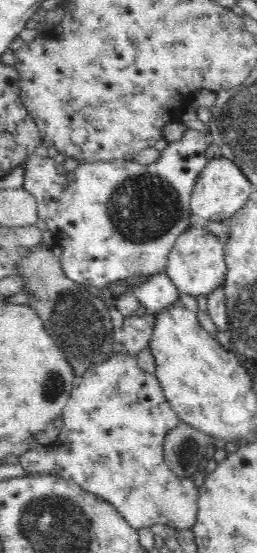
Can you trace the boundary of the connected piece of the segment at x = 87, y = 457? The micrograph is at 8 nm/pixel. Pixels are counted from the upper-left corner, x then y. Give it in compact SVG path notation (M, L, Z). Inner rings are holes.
M119 351L103 358L74 379L71 397L62 411L63 429L51 444L37 447L19 457L23 469L33 474L54 473L71 479L83 489L111 502L133 529L165 524L190 528L196 518L198 487L191 479L175 475L164 462L167 433L179 427L182 419L173 411L154 373L141 371L137 357Z

